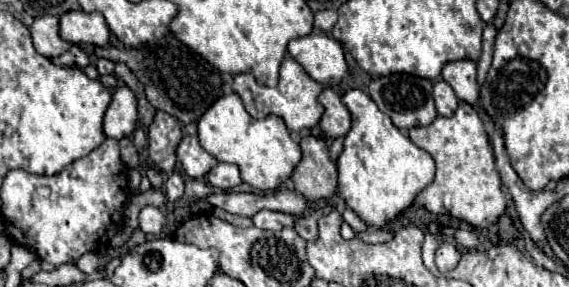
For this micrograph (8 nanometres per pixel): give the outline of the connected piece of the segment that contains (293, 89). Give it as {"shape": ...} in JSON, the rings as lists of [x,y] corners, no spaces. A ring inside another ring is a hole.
{"shape":[[[285,59],[281,63],[281,77],[279,77],[277,87],[259,85],[251,73],[239,73],[235,75],[233,91],[241,97],[245,111],[253,119],[265,119],[269,115],[279,115],[289,127],[289,131],[295,131],[295,133],[301,129],[315,129],[323,117],[323,105],[317,101],[319,93],[323,91],[323,85],[311,79],[295,59]]]}

